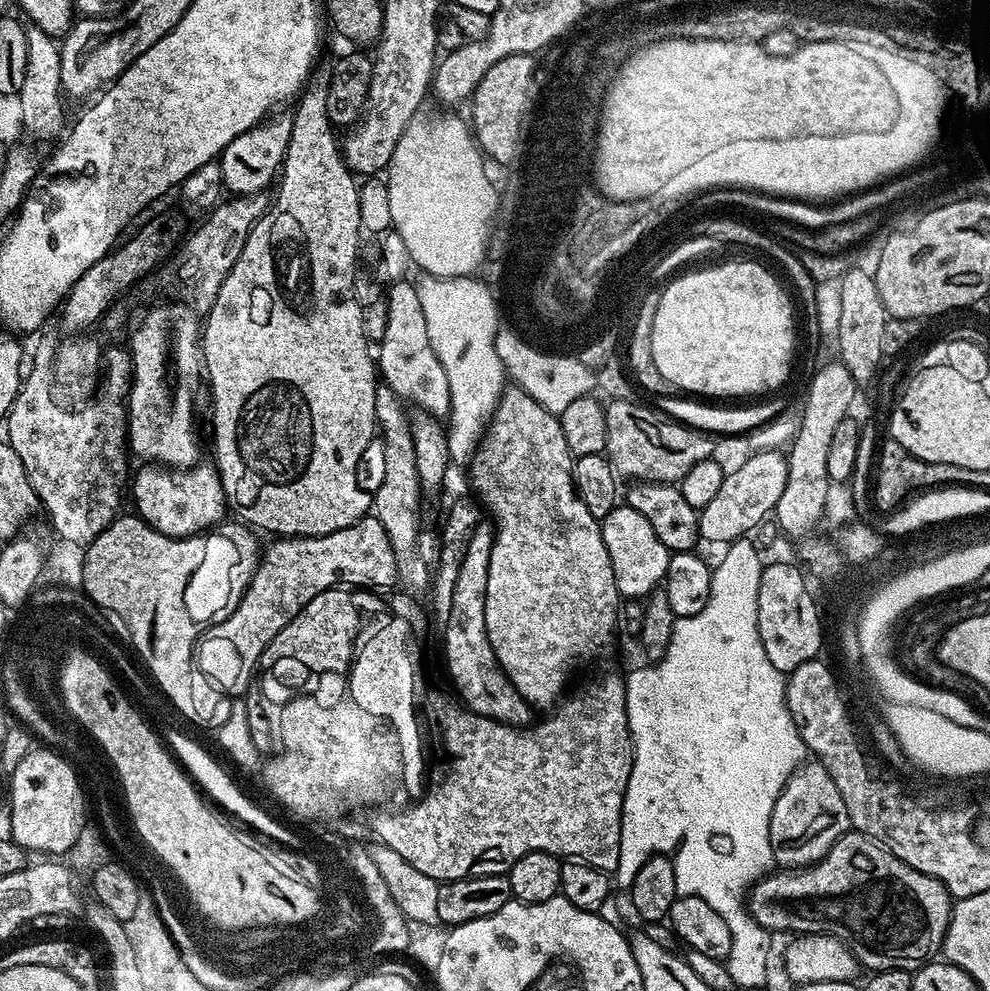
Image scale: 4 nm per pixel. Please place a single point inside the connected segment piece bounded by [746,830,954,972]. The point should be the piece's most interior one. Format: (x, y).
(889, 915)

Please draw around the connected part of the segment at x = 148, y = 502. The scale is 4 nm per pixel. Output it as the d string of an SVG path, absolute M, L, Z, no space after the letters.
M197 462L190 468L144 466L136 477L133 475L130 492L132 488L140 519L167 536L194 536L215 529L225 519L226 501L215 463L204 463Z

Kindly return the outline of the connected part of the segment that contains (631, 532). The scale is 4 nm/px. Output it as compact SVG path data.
M617 506L600 521L602 542L610 554L610 566L614 570L616 589L624 598L644 598L653 589L661 587L664 575L668 573L669 550L658 540L650 522L638 514L638 510Z

